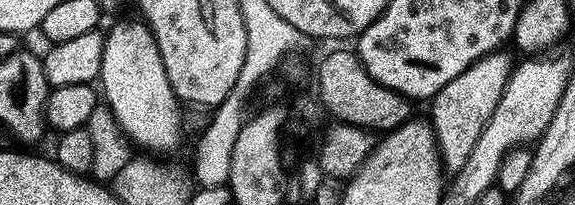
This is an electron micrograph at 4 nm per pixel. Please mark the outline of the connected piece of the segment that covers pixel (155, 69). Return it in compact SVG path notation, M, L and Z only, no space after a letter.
M123 19L105 31L104 55L101 57L100 73L97 78L99 83L103 82L101 95L112 114L115 115L117 122L129 134L136 148L144 147L147 150L144 152L147 153L153 153L149 151L171 151L179 143L181 103L176 99L175 90L171 88L171 82L165 73L165 65L161 61L161 53L154 33L146 22L135 19Z

